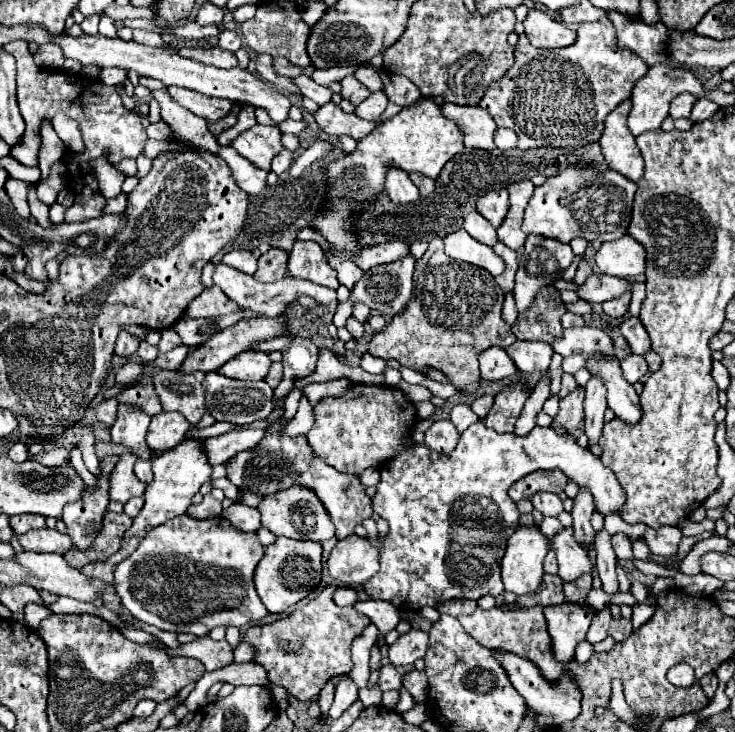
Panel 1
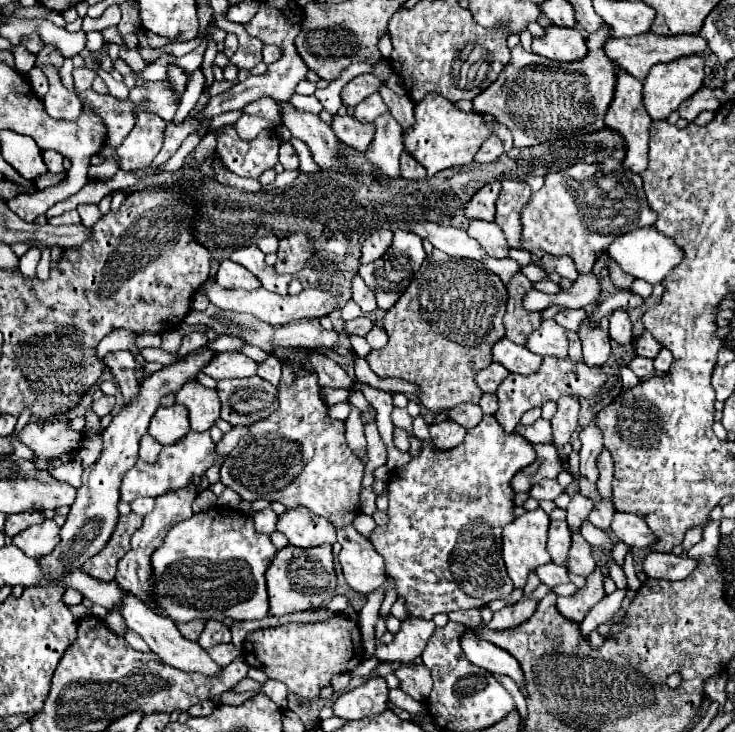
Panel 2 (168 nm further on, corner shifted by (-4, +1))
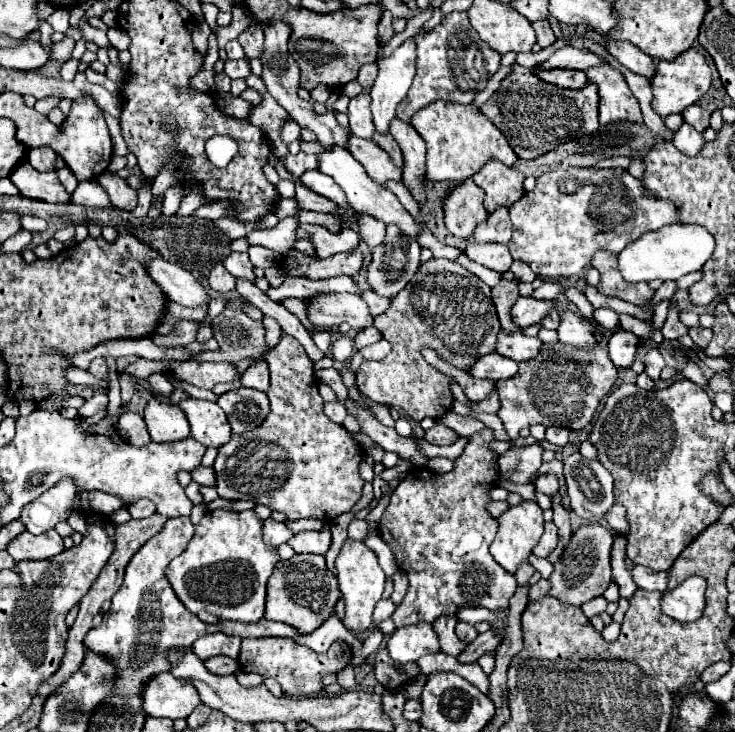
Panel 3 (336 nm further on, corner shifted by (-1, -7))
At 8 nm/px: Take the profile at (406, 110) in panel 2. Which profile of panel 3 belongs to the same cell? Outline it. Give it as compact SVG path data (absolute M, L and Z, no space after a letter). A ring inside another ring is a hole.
M399 118L391 120L389 132L403 150L403 184L417 204L425 204L425 142L411 124L403 124Z

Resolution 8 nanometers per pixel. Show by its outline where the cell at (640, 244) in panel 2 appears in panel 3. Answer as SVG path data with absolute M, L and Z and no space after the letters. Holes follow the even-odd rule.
M693 224L663 226L659 232L647 232L647 236L641 236L639 240L631 242L623 252L619 252L619 270L627 282L651 282L655 278L677 280L689 272L697 272L699 268L703 268L703 264L711 258L713 248L715 248L713 236L701 226L693 226Z

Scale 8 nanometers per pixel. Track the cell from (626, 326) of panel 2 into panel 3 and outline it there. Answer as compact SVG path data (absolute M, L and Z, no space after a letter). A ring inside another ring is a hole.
M617 330L611 334L607 346L609 346L609 356L617 368L623 368L623 370L631 368L637 352L637 342L639 338L625 330Z

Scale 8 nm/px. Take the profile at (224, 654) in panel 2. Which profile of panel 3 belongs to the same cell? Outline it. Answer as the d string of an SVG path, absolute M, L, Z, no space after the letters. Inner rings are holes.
M213 656L213 658L205 660L205 666L211 674L217 674L217 676L227 676L227 674L237 672L237 662L229 656Z

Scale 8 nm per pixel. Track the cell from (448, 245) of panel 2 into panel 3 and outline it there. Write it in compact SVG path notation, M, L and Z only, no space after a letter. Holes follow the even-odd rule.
M343 148L325 150L325 152L319 156L319 170L321 170L323 174L331 176L331 178L343 188L343 192L347 194L351 206L353 206L357 212L367 212L367 214L371 214L371 216L383 220L385 224L391 224L391 222L393 222L393 224L399 224L399 228L401 228L407 236L411 236L413 240L417 240L417 234L419 234L417 222L409 216L409 212L399 204L399 200L397 200L387 188L383 188L381 184L375 184L375 182L367 176L365 168L359 166L357 160L355 160L347 150L343 150Z

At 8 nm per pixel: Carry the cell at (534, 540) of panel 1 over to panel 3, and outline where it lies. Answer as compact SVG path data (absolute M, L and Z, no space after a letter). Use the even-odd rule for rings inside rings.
M521 500L495 520L499 532L491 544L491 554L507 572L515 572L543 534L543 510L533 500Z

